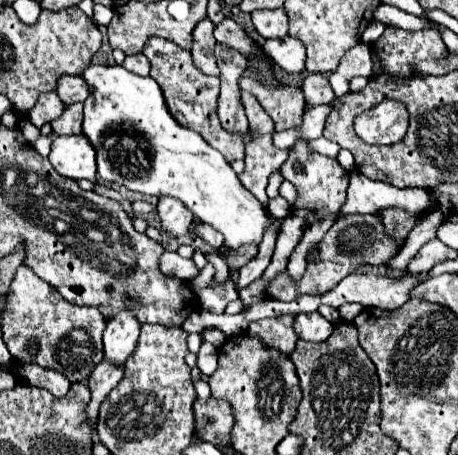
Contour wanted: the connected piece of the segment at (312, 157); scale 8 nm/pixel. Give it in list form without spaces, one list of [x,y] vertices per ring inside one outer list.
[[[304,140],[294,144],[294,152],[290,154],[290,158],[282,166],[282,176],[288,182],[292,182],[296,192],[298,192],[298,196],[294,200],[294,206],[292,206],[292,214],[302,218],[308,226],[318,224],[324,216],[336,216],[346,202],[350,172],[344,170],[338,164],[338,160],[310,152],[308,144]]]

